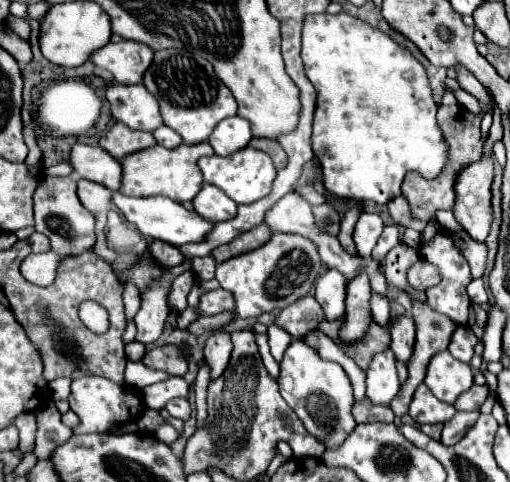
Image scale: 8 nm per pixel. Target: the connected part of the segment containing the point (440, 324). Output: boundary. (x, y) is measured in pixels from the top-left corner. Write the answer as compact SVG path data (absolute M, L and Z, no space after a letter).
M420 300L412 302L412 316L414 316L414 322L416 322L416 344L414 344L412 360L408 362L408 380L406 380L406 384L402 386L402 390L400 390L400 394L396 396L396 400L390 404L390 408L394 410L396 416L402 416L402 414L408 412L408 404L410 404L410 400L412 400L412 394L414 394L414 390L418 388L418 384L420 384L420 382L424 380L424 376L426 376L428 362L432 360L432 356L436 356L438 352L444 352L444 350L448 348L450 338L452 338L454 330L458 328L458 324L452 322L452 320L448 320L448 316L444 316L444 314L440 314L440 312L436 312L436 310L432 310L432 308L428 306L428 302L420 302Z

